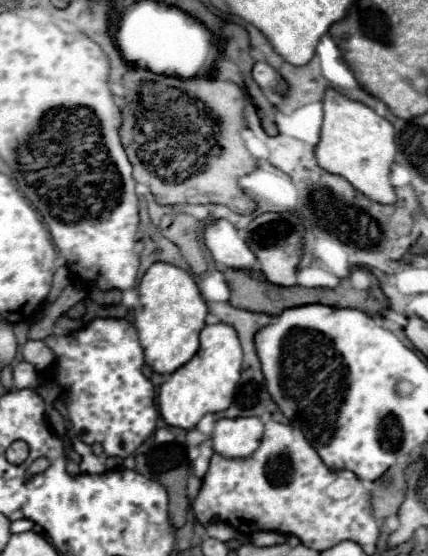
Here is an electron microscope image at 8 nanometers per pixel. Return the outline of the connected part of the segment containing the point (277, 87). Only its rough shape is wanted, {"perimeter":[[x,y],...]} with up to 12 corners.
{"perimeter":[[263,61],[251,73],[261,89],[283,93],[287,89],[279,73]]}

